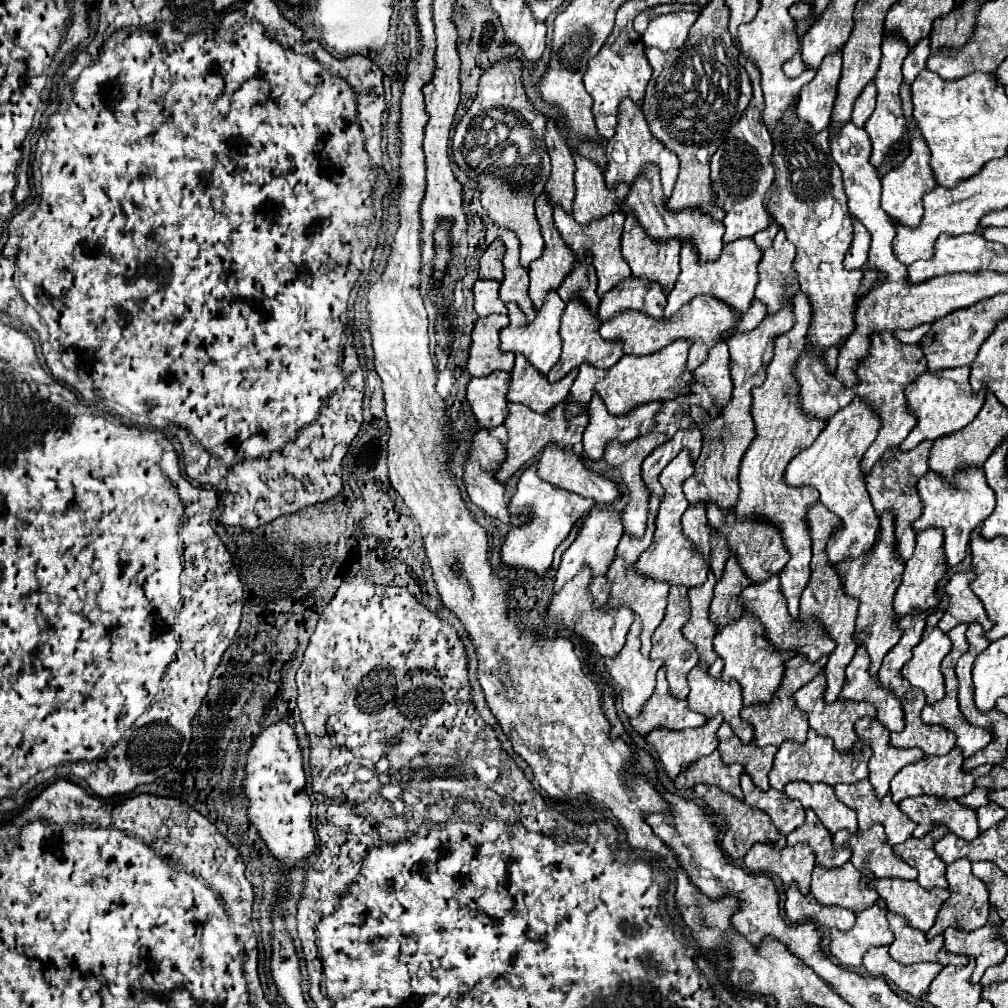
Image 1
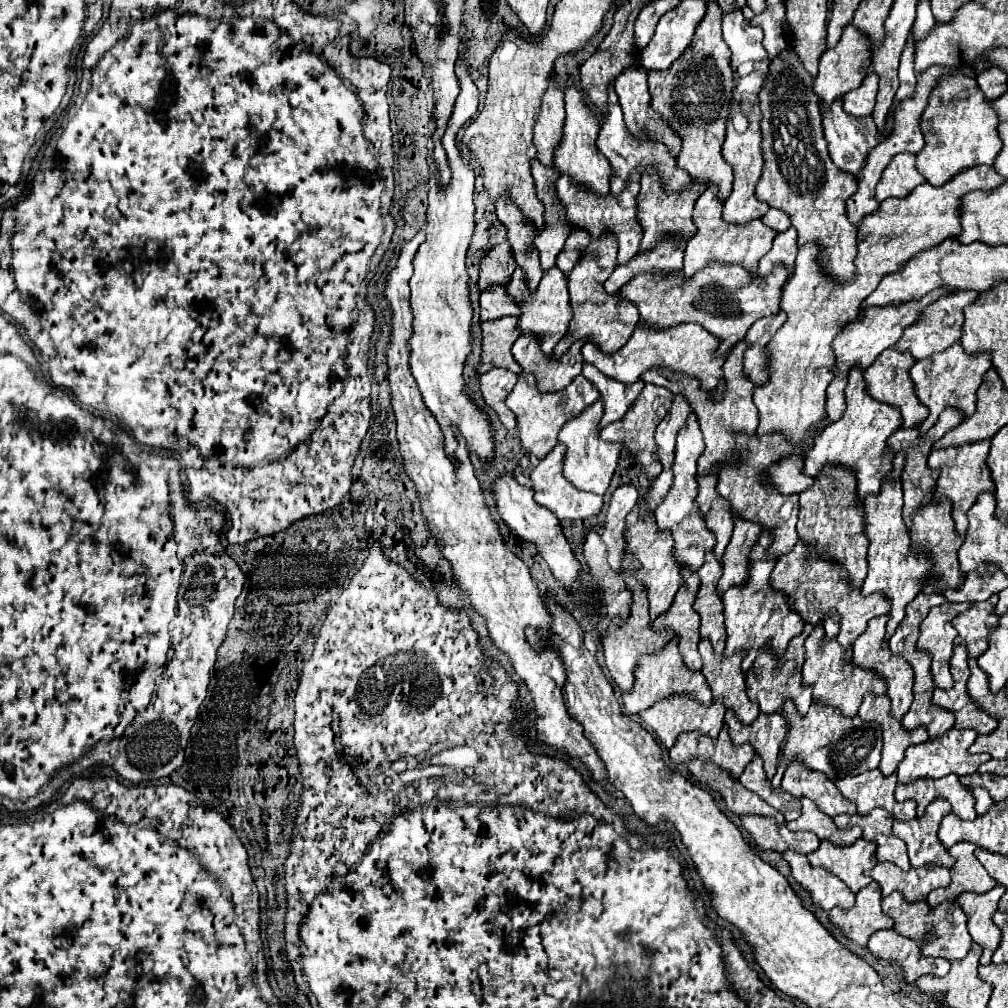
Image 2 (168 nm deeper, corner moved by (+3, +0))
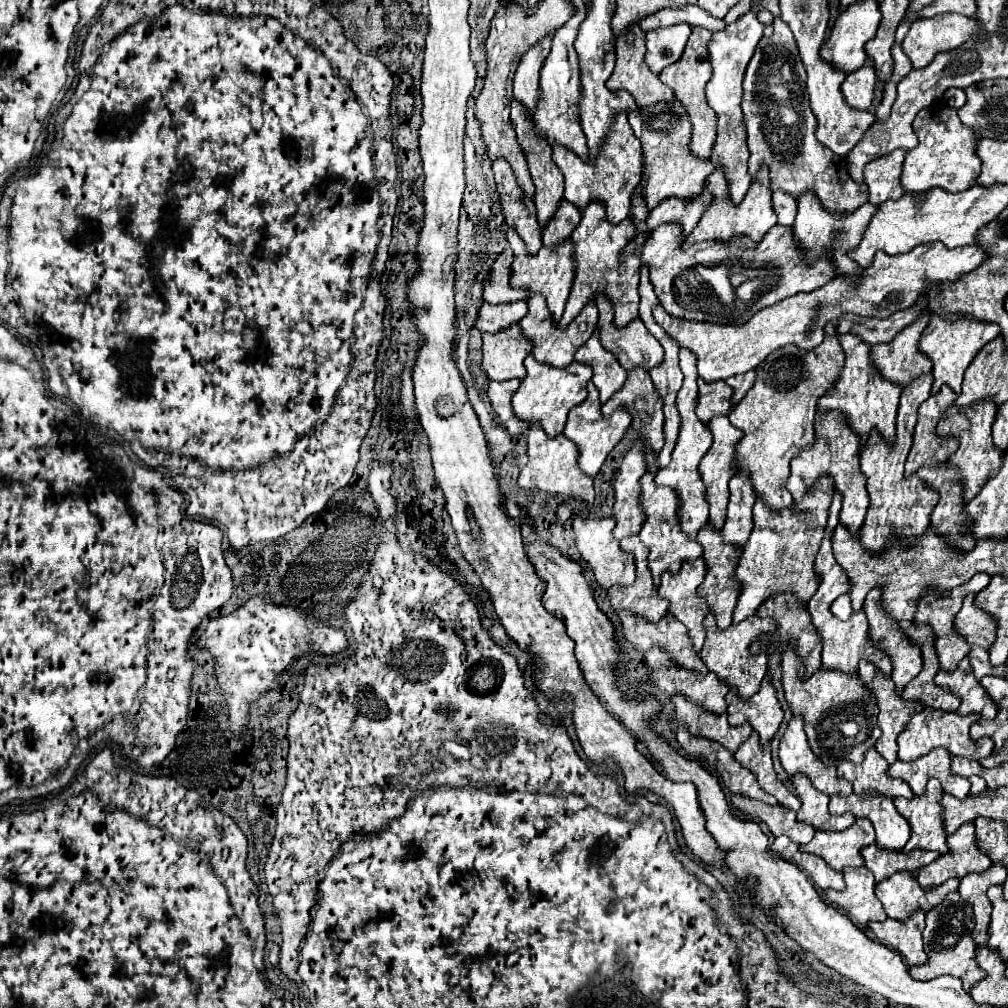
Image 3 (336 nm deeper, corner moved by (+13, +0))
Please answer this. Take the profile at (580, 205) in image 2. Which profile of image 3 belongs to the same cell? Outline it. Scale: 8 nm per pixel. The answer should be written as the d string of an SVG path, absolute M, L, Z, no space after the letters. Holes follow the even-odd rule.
M618 115L614 119L614 131L610 131L610 139L606 147L602 147L602 155L592 161L582 161L570 149L562 147L560 143L552 143L552 157L554 163L560 167L564 175L564 197L578 209L584 209L590 201L598 199L606 205L606 215L610 223L620 223L630 213L630 195L634 187L640 183L642 177L642 147L640 141L634 137L634 131L626 119L626 115Z

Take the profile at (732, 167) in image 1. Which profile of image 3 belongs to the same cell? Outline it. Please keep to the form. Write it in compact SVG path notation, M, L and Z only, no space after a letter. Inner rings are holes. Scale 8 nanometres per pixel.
M748 11L744 17L740 17L736 23L726 25L724 31L718 31L712 35L708 43L710 53L710 65L712 65L712 79L706 85L706 97L708 105L718 115L718 131L716 131L716 143L714 143L714 163L718 169L724 169L724 175L730 185L730 199L732 203L740 203L744 195L748 193L748 187L752 183L752 177L748 173L748 147L746 147L746 127L742 123L742 79L748 61L754 55L754 49L762 37L764 25L756 19L752 11Z

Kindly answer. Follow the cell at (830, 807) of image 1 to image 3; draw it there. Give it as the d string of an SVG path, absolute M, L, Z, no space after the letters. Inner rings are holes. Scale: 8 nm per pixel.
M794 715L788 723L788 729L784 737L780 739L780 761L782 767L788 771L788 775L804 773L818 791L826 795L850 795L852 787L846 783L846 779L836 775L834 767L824 765L812 751L806 739L806 733L802 729L804 719L800 715Z

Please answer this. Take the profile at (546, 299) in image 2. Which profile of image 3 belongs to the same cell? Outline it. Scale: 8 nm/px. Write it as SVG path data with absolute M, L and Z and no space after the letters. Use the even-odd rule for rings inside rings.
M510 227L508 233L508 243L514 251L514 263L512 263L512 285L514 287L528 287L530 293L540 293L546 297L548 301L548 309L554 317L554 321L560 321L562 313L564 313L564 305L572 287L572 279L574 279L574 243L572 239L566 239L566 243L558 243L558 247L542 247L536 255L528 255L520 235Z

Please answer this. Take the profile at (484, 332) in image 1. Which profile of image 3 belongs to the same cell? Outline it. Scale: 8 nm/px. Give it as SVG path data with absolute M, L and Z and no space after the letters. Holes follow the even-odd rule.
M512 325L498 333L484 333L482 339L482 367L490 379L508 381L526 375L522 361L530 355L532 343L522 335L520 325Z

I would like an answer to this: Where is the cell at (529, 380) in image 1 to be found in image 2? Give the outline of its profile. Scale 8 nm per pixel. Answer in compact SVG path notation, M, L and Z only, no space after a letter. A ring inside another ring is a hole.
M520 335L518 341L512 345L512 355L522 367L522 377L534 375L538 391L552 393L564 389L568 383L572 383L572 379L576 379L582 373L582 345L584 341L576 341L568 349L568 353L560 361L556 361L542 355L540 345L536 339L532 339L532 335Z

